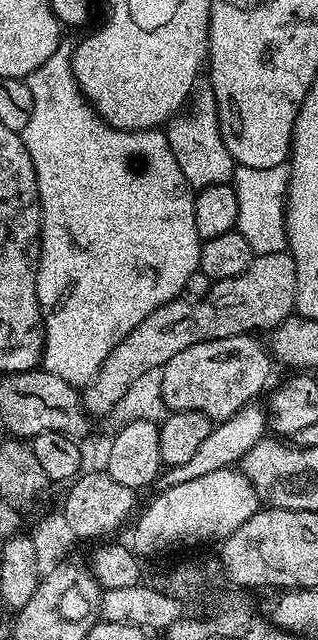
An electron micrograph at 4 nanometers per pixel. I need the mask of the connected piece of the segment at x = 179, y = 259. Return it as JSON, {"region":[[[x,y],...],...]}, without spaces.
{"region":[[[68,40],[61,41],[60,47],[54,52],[54,56],[50,56],[50,60],[46,60],[46,64],[42,64],[38,68],[34,68],[34,72],[29,74],[26,81],[30,88],[30,96],[34,100],[34,108],[30,112],[30,124],[26,124],[26,128],[22,132],[24,147],[26,152],[30,152],[30,160],[34,164],[34,172],[38,180],[38,192],[40,193],[40,236],[38,239],[38,261],[36,264],[36,295],[38,296],[38,304],[40,305],[40,321],[44,324],[44,356],[42,359],[43,369],[49,370],[52,374],[62,376],[62,380],[66,380],[71,386],[84,388],[89,382],[96,377],[102,368],[103,361],[116,345],[119,344],[128,333],[134,331],[138,324],[154,312],[156,308],[161,308],[164,304],[170,301],[179,299],[186,290],[186,280],[189,275],[200,268],[200,248],[202,239],[198,236],[198,224],[194,221],[194,204],[196,203],[197,191],[186,180],[186,176],[182,176],[182,168],[178,168],[178,160],[174,160],[174,152],[170,152],[170,144],[168,143],[168,135],[163,129],[155,130],[119,130],[114,128],[108,122],[103,122],[99,114],[88,105],[88,101],[84,99],[84,94],[78,88],[78,84],[74,80],[74,72],[72,71],[72,51],[73,43]]]}

